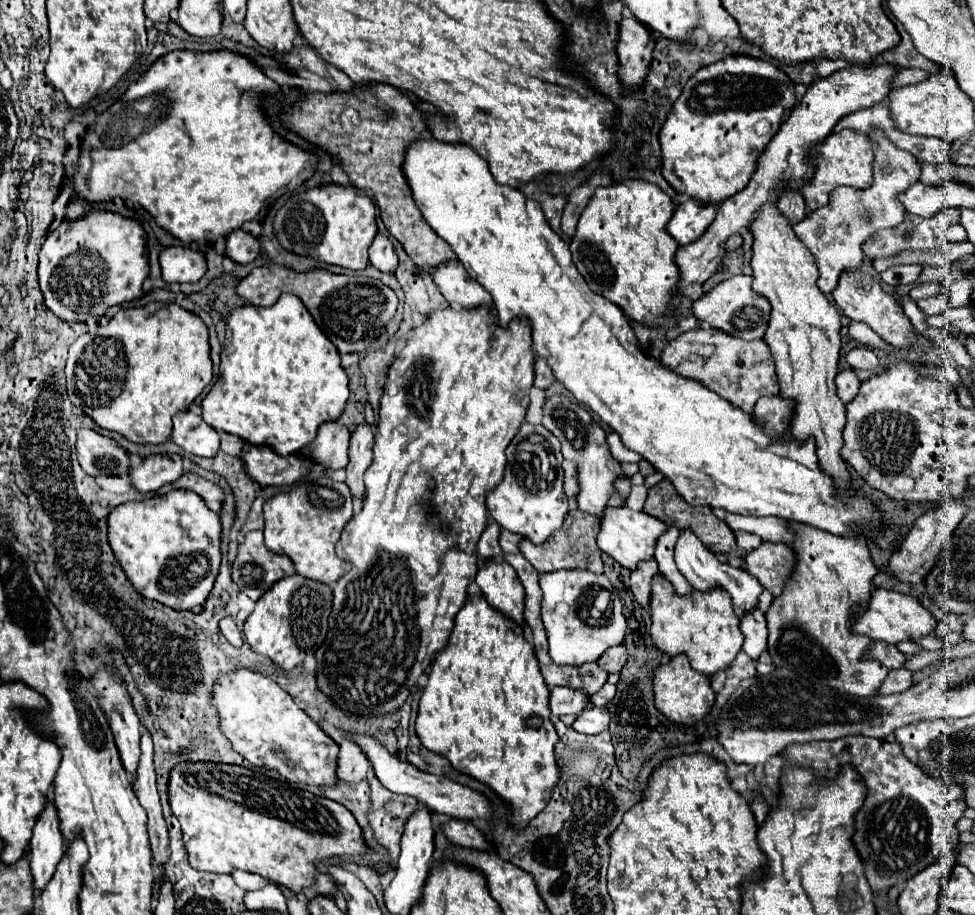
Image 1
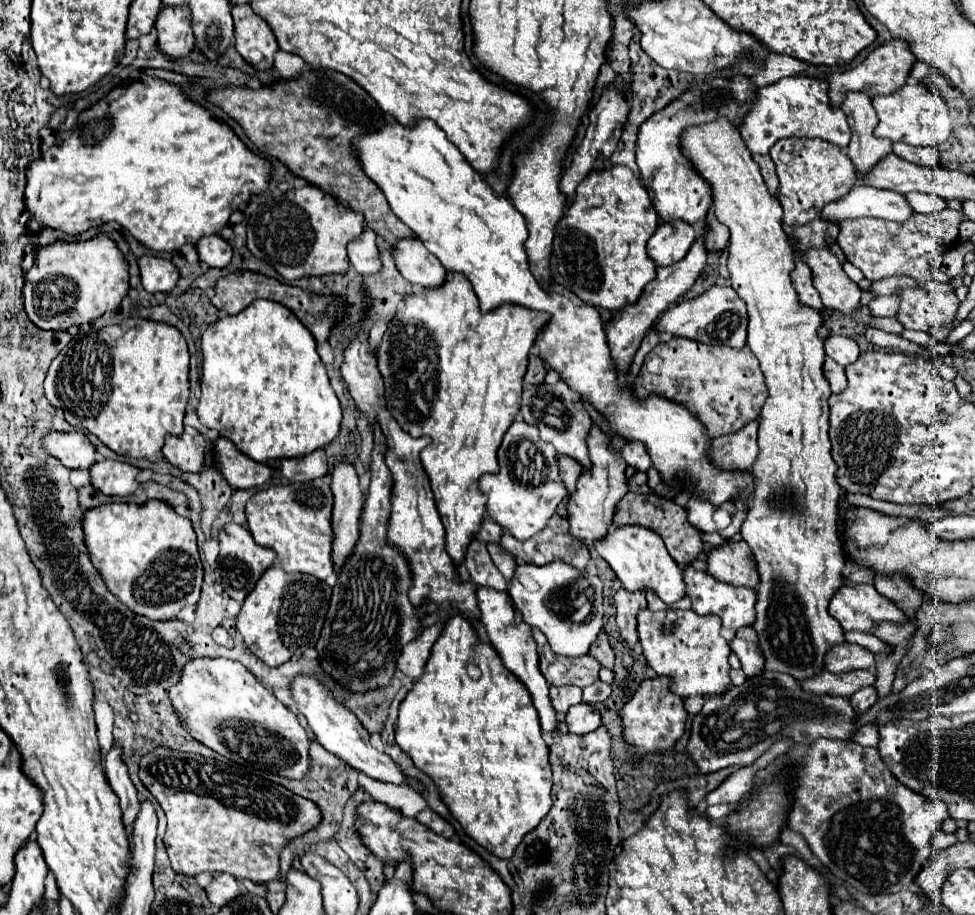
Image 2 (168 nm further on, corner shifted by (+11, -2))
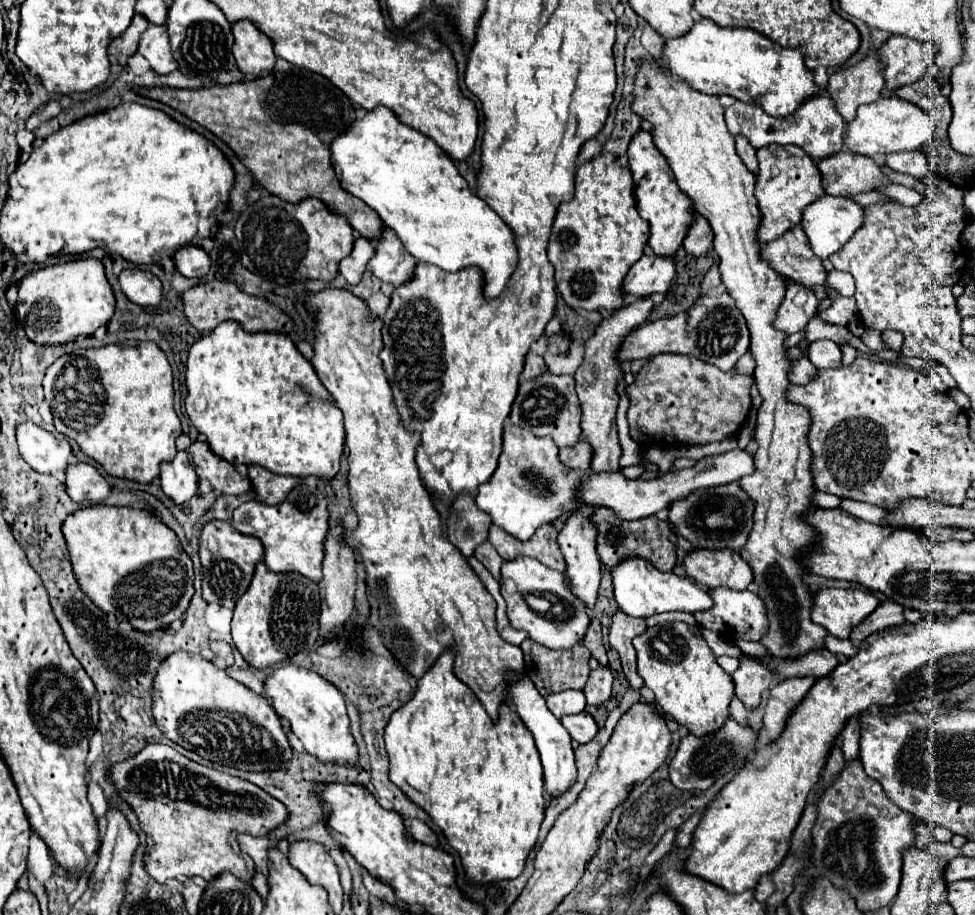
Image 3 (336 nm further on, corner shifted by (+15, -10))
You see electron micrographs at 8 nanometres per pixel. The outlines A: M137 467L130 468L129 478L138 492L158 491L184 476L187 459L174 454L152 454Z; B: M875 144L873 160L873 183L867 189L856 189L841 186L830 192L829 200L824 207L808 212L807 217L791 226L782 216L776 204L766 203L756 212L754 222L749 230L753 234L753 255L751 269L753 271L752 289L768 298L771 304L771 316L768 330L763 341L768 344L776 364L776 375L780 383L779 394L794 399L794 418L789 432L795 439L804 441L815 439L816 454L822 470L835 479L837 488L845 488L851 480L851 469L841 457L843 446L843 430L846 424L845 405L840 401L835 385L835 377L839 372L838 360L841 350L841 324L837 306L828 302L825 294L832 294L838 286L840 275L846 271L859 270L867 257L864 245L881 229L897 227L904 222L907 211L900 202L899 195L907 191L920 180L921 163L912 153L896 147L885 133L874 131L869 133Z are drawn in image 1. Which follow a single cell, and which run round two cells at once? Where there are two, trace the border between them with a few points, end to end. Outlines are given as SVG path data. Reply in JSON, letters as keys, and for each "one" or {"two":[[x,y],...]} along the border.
{"A":"one","B":{"two":[[793,226],[793,233],[814,259],[818,273],[816,284],[825,293]]}}

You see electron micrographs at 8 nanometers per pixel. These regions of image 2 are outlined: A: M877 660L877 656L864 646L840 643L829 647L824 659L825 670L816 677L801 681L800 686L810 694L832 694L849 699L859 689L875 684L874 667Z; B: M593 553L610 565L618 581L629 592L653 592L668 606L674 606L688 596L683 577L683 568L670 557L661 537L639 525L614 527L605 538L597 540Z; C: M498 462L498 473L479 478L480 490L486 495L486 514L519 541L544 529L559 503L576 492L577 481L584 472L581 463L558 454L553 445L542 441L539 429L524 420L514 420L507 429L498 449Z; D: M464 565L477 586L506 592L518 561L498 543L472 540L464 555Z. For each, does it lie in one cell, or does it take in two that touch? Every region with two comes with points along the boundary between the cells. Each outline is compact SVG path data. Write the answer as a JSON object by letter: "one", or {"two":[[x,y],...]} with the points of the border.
{"A":{"two":[[825,670],[836,673],[855,668],[873,670]]},"B":"one","C":{"two":[[558,454],[558,474],[569,494]]},"D":{"two":[[486,543],[486,551],[492,562],[507,581]]}}

